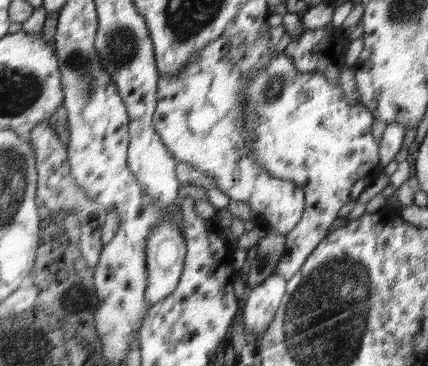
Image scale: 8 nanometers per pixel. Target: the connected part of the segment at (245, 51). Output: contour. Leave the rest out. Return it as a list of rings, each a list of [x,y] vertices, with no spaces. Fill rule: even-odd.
[[[326,24],[318,29],[305,28],[303,34],[295,40],[289,37],[287,29],[282,25],[277,27],[266,28],[265,33],[271,33],[271,38],[262,34],[252,45],[246,48],[232,48],[227,37],[220,37],[203,47],[201,51],[195,51],[191,57],[191,63],[188,63],[178,74],[170,76],[159,76],[158,88],[158,109],[154,115],[155,131],[167,145],[167,150],[171,152],[178,162],[192,163],[193,168],[204,171],[208,177],[213,177],[216,185],[222,193],[228,195],[232,201],[246,201],[246,203],[256,210],[256,207],[264,205],[264,217],[266,221],[272,221],[269,229],[276,229],[278,233],[286,235],[295,229],[300,219],[303,218],[304,212],[307,211],[307,205],[304,199],[304,190],[288,180],[280,180],[276,176],[271,176],[257,162],[254,154],[251,154],[252,135],[245,128],[244,101],[242,101],[242,84],[244,80],[251,75],[252,71],[258,68],[266,68],[279,53],[285,53],[288,57],[294,59],[296,69],[300,72],[317,72],[324,73],[328,77],[328,82],[334,82],[340,79],[338,69],[344,65],[344,39],[345,34],[340,29]],[[336,36],[336,64],[332,63],[334,57],[330,57],[332,51],[332,41]]]

